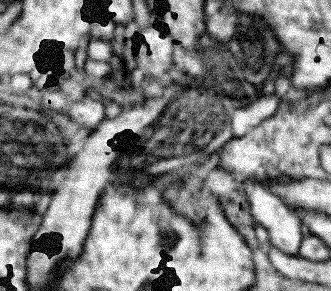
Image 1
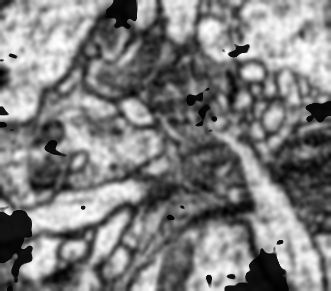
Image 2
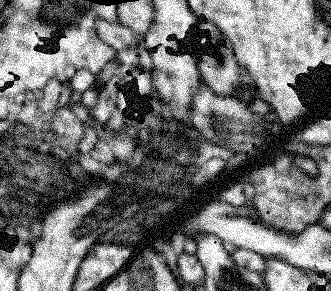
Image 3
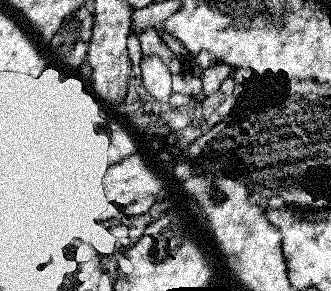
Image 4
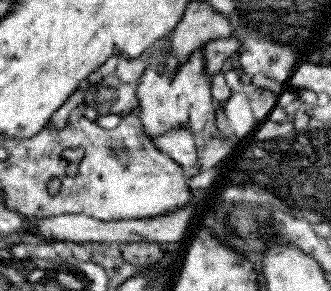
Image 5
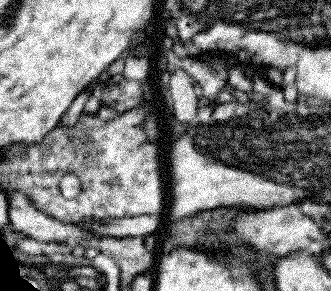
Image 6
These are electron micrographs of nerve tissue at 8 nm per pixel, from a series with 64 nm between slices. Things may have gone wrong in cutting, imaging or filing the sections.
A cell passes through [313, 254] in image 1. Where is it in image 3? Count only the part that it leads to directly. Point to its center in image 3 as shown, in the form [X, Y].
[249, 261]

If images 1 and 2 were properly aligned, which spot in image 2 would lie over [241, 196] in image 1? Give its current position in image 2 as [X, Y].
[150, 205]

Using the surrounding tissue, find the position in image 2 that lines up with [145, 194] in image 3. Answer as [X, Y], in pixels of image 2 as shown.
[203, 168]

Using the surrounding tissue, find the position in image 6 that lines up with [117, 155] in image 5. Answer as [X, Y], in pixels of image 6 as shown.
[129, 151]

